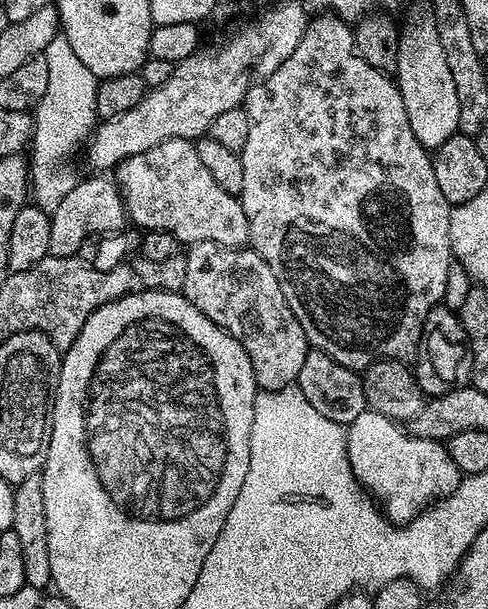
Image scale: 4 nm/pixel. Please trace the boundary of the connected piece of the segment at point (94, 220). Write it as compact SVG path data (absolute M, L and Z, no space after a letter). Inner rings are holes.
M106 175L83 176L72 191L65 195L54 213L50 214L52 232L48 238L51 257L72 257L77 254L80 243L89 237L97 237L103 233L116 233L127 228L126 205L122 201L122 190L117 180Z

